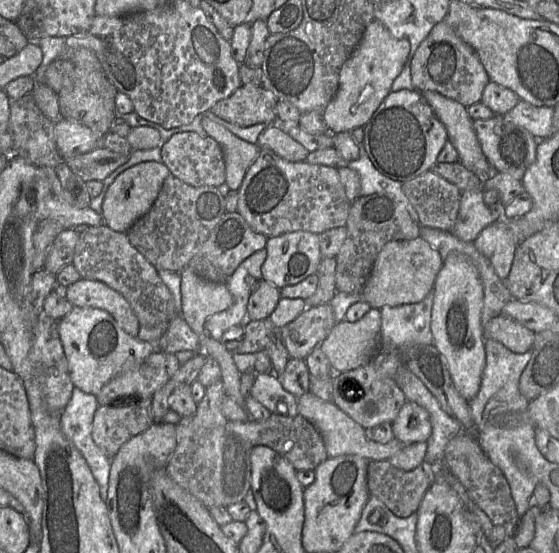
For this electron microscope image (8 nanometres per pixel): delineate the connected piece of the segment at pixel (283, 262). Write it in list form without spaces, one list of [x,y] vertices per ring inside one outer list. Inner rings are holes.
[[[304,231],[289,232],[267,240],[266,260],[262,265],[262,280],[278,287],[295,285],[308,276],[317,273],[320,265],[319,234]]]

